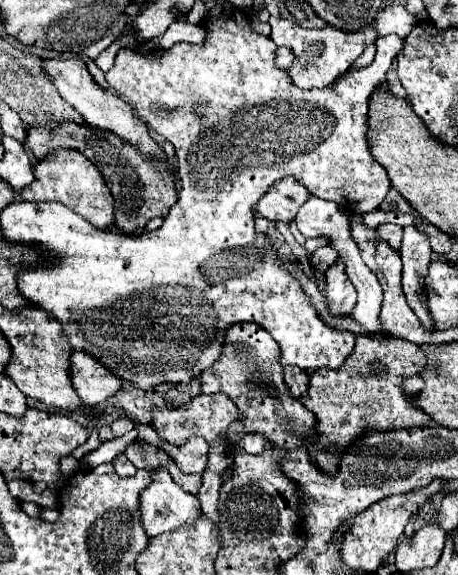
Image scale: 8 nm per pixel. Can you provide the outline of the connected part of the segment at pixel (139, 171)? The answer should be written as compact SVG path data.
M65 121L61 125L61 129L55 129L55 133L51 133L51 129L27 127L25 145L33 151L35 159L43 159L45 155L49 155L55 149L77 149L77 151L85 153L89 157L89 161L93 161L101 169L101 173L115 197L115 225L123 231L131 231L131 233L143 231L149 219L165 217L169 213L171 205L177 201L177 185L175 185L173 171L159 169L159 165L155 165L155 161L147 161L147 157L139 157L139 153L135 153L133 145L127 145L127 141L119 141L119 137L115 137L115 133L107 133L105 129L95 129L91 125L75 125L75 121Z

